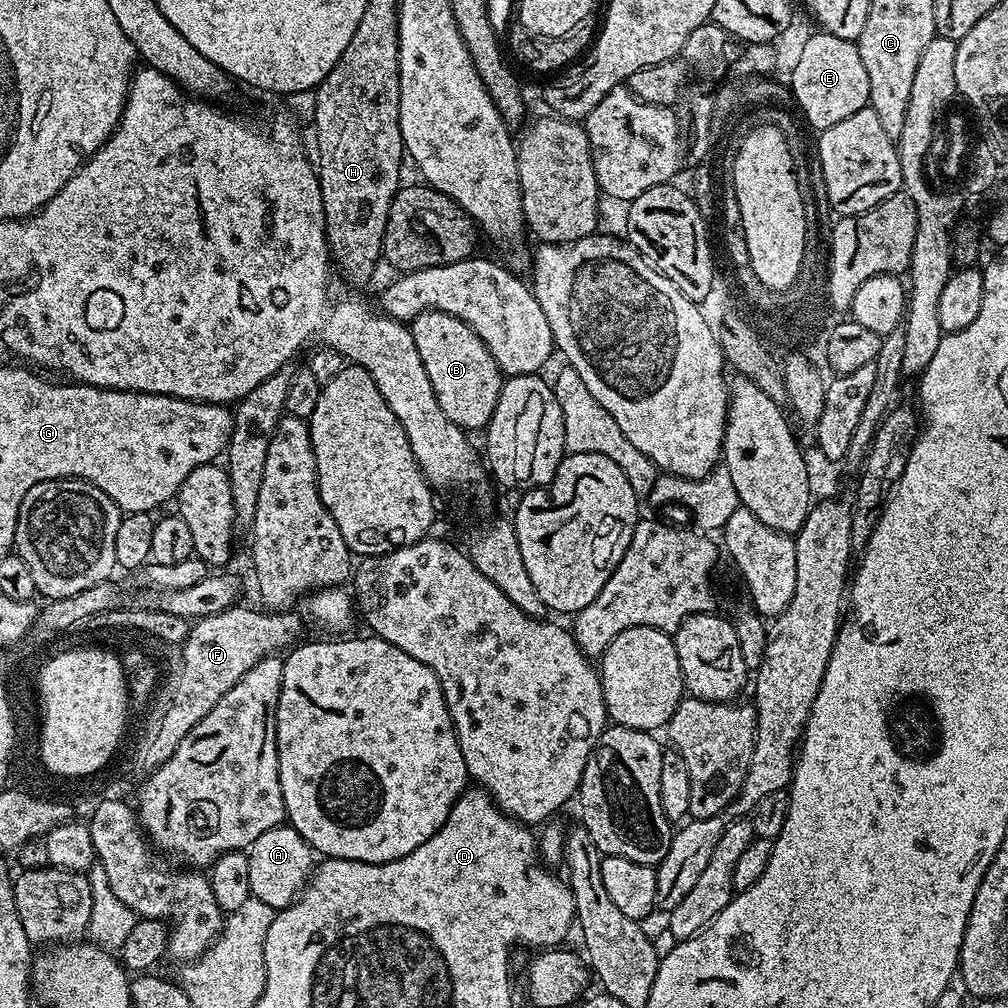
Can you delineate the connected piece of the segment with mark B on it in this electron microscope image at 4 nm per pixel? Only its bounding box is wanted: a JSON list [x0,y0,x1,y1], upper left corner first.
[410,310,502,429]

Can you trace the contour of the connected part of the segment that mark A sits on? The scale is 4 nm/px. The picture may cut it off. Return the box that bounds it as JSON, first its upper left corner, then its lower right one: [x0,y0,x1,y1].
[247,823,314,909]

